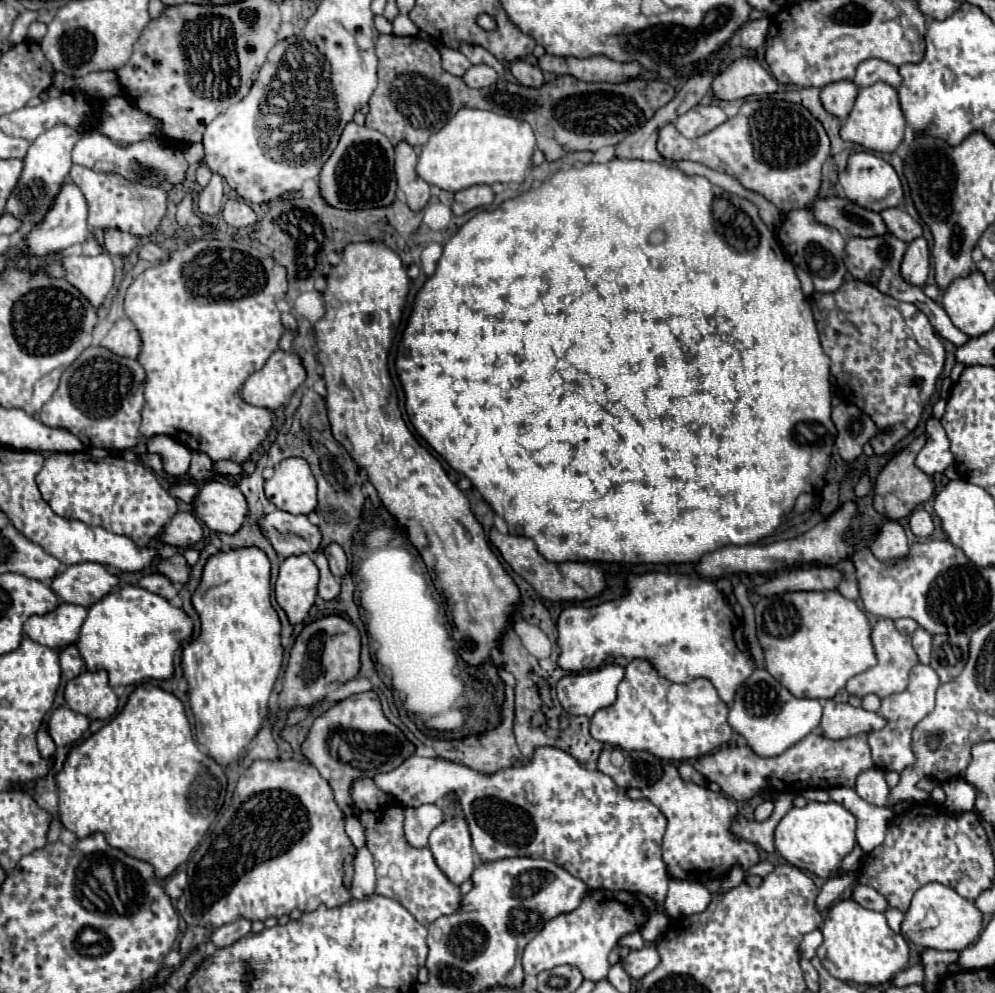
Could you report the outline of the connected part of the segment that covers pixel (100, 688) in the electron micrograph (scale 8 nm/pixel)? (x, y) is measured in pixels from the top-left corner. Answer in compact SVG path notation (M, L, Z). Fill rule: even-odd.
M104 670L82 672L80 676L68 680L64 688L64 698L68 708L88 718L108 720L118 708L118 698L110 688L108 674Z

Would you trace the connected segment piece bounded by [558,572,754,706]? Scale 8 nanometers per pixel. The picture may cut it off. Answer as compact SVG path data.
M664 572L628 574L626 594L614 602L598 606L570 606L562 610L558 618L558 664L566 672L590 672L604 664L606 656L624 656L626 660L646 658L658 672L672 682L688 682L694 678L706 678L718 690L718 696L730 706L738 686L752 674L752 654L746 648L742 622L726 604L724 594L712 580L698 576L672 576Z

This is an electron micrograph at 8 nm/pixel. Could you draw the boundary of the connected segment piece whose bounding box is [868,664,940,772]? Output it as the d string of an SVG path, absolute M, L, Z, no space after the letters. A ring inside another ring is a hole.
M916 664L912 668L912 672L910 672L908 688L904 692L900 692L900 694L892 694L892 696L882 698L878 714L888 720L888 726L868 734L868 742L870 742L870 748L872 748L874 764L880 770L902 772L906 766L916 762L916 754L912 752L912 746L910 746L912 744L912 732L914 732L916 724L926 714L930 714L934 710L934 696L936 696L938 686L940 686L940 680L938 680L934 668L926 666L926 664Z

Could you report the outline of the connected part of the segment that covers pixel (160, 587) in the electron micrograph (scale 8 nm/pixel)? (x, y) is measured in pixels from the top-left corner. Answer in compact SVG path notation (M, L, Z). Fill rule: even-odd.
M148 572L148 574L144 574L140 578L138 586L146 588L148 592L154 592L158 596L164 596L166 600L172 600L178 594L176 586L164 574L160 574L160 572Z

